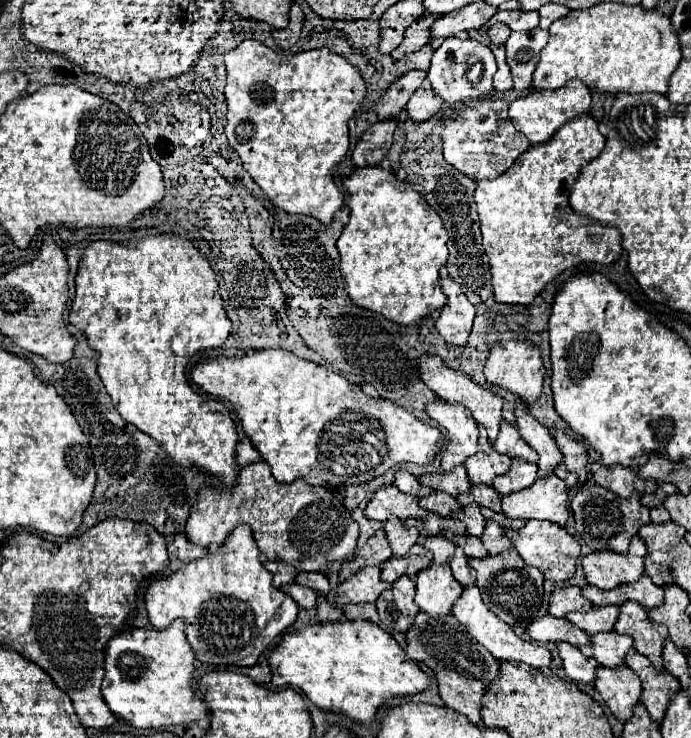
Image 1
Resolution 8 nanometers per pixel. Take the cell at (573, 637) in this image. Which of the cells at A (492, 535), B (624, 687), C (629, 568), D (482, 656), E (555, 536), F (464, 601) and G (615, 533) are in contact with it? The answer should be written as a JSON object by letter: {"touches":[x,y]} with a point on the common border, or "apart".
{"A":"apart","B":"apart","C":"apart","D":"apart","E":"apart","F":{"touches":[537,641]},"G":"apart"}

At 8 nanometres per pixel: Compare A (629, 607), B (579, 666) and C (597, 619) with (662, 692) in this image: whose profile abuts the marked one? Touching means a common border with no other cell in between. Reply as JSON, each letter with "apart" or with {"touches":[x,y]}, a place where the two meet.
{"A":{"touches":[647,658]},"B":"apart","C":"apart"}

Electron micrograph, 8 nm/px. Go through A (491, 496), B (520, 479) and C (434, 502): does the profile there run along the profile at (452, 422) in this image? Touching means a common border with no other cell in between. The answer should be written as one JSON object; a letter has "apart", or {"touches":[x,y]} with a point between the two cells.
{"A":"apart","B":"apart","C":"apart"}

